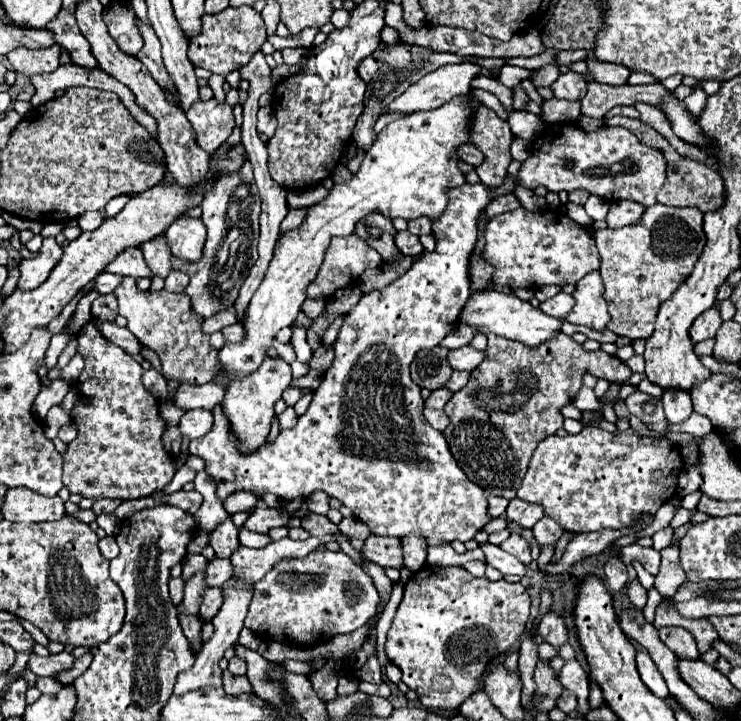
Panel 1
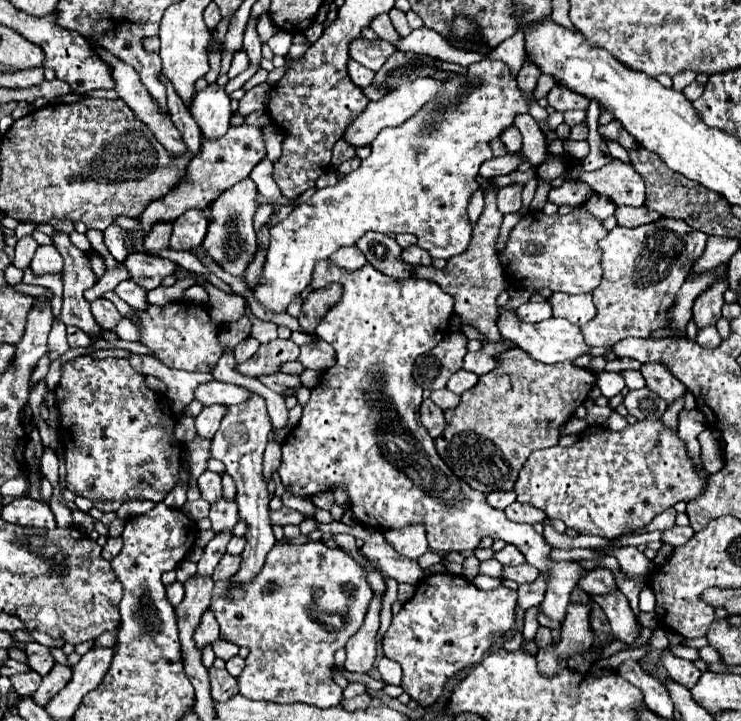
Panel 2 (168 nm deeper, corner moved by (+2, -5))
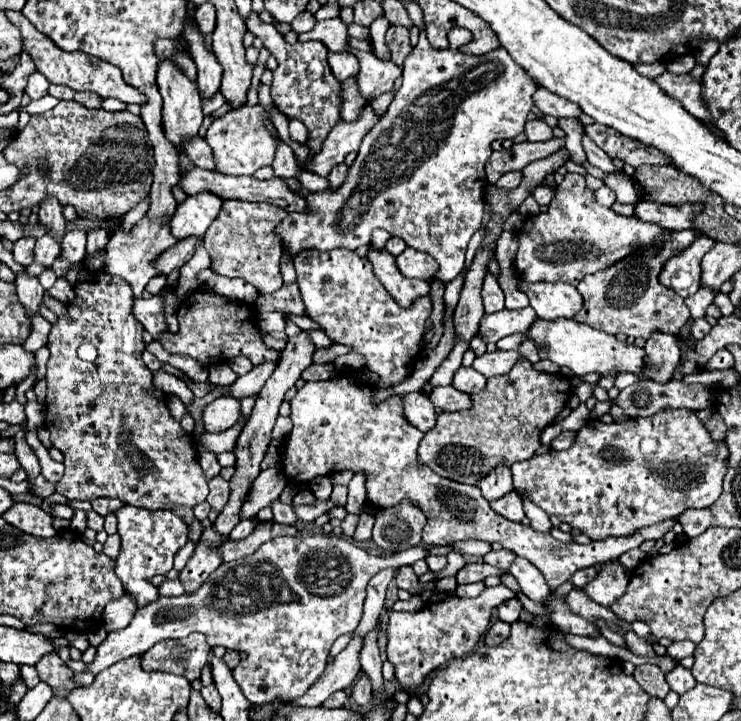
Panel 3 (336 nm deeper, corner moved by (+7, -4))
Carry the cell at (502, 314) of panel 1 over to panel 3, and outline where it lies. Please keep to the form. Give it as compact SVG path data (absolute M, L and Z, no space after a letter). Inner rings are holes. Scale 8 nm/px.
M557 318L557 320L535 320L533 326L525 332L529 340L535 342L535 346L541 346L547 352L547 358L555 362L557 366L571 368L577 376L585 376L589 372L597 372L601 376L607 374L621 374L621 372L633 372L641 374L643 370L643 348L635 348L633 344L625 344L617 340L615 336L609 336L601 330L593 330L591 326L579 324L569 318Z

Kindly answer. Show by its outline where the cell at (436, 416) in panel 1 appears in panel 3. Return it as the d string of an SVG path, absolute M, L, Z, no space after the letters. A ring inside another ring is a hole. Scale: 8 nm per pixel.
M411 392L405 396L405 418L421 432L429 432L435 426L437 412L423 392Z

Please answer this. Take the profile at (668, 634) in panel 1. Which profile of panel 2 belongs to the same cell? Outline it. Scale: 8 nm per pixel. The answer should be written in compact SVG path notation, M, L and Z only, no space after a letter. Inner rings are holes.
M664 651L664 655L660 657L660 663L668 669L670 677L672 677L676 683L684 685L686 689L692 689L692 687L698 683L700 675L702 675L702 673L694 667L692 661L684 661L684 659L680 659L680 657L674 657L670 651Z

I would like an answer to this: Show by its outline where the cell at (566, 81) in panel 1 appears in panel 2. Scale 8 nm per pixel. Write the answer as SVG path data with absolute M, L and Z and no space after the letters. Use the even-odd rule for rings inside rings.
M554 85L550 89L550 93L548 93L546 99L548 99L548 105L554 107L556 111L560 111L560 113L570 111L570 109L582 109L582 111L586 111L588 105L590 105L590 101L586 97L580 97L578 93L570 91L570 89L562 87L562 85Z

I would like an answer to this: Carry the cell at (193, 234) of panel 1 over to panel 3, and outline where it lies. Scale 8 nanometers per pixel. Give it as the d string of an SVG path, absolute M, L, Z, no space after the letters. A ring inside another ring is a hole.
M209 192L187 196L185 202L177 206L177 212L171 218L171 234L177 240L189 236L203 236L217 216L223 200Z

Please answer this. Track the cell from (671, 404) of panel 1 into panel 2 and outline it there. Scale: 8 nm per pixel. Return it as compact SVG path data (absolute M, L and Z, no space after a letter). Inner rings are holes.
M642 363L640 373L646 379L646 387L658 393L668 403L670 401L674 403L686 393L686 387L682 385L682 381L678 381L664 363Z

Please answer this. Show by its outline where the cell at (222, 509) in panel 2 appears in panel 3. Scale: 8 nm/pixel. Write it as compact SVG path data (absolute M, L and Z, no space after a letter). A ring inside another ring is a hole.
M221 476L213 478L209 482L209 496L207 496L207 502L211 504L211 510L221 512L225 508L225 504L229 502L229 494L231 494L229 482L221 480Z

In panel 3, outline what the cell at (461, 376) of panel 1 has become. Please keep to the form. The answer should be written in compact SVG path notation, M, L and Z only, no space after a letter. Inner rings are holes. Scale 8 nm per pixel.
M461 366L455 376L453 376L453 386L465 394L473 394L473 392L479 392L481 388L485 388L485 382L487 378L481 376L479 372L475 372L473 368L465 368Z

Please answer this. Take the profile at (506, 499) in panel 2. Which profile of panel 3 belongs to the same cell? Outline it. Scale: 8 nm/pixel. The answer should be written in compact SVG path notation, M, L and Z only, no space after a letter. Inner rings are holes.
M497 468L497 472L491 472L485 480L479 484L481 494L485 500L493 502L503 498L513 490L513 480L511 480L511 470L509 468Z

